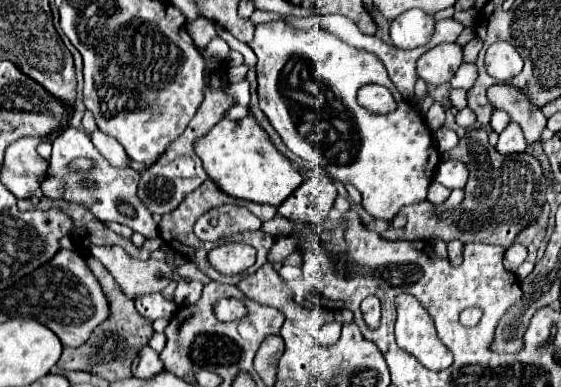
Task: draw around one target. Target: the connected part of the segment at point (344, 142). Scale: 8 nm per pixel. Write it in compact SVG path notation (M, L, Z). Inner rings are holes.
M284 21L256 25L250 47L258 57L256 77L260 109L266 113L272 127L294 155L310 163L310 167L328 171L332 179L342 181L344 185L352 183L362 193L362 207L376 219L390 221L400 211L400 207L426 199L428 185L434 177L436 165L440 163L440 153L434 149L428 125L418 113L412 111L412 105L402 99L400 91L390 81L384 65L376 55L350 47L330 33L316 35L310 31L292 29ZM364 83L378 83L390 89L398 103L396 111L388 115L374 115L360 107L356 103L356 91Z

